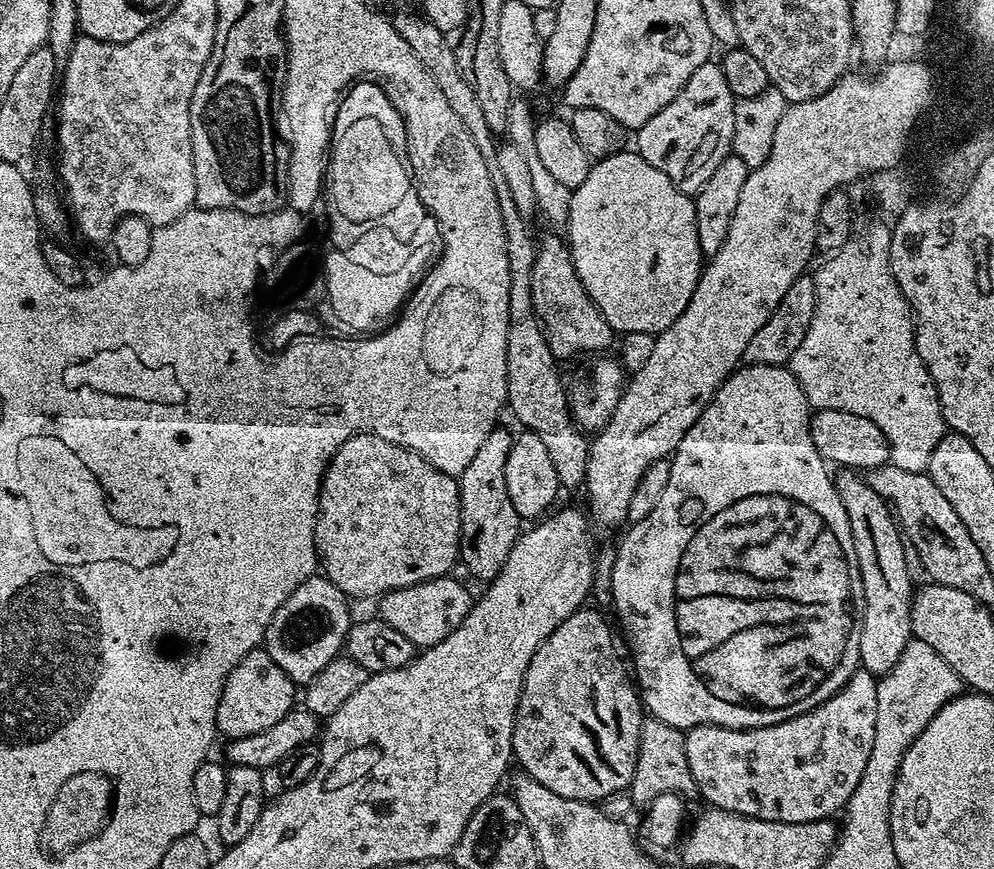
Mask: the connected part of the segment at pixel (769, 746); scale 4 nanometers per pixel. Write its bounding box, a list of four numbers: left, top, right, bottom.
[684,670,877,824]

